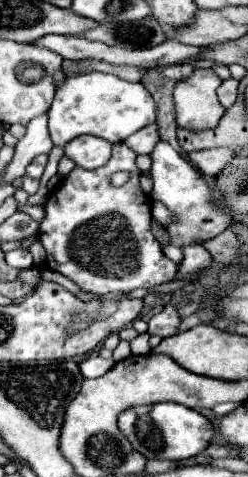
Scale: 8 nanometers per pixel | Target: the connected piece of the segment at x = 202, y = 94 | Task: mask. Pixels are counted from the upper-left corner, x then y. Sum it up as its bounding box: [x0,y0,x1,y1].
[173,70,225,130]

